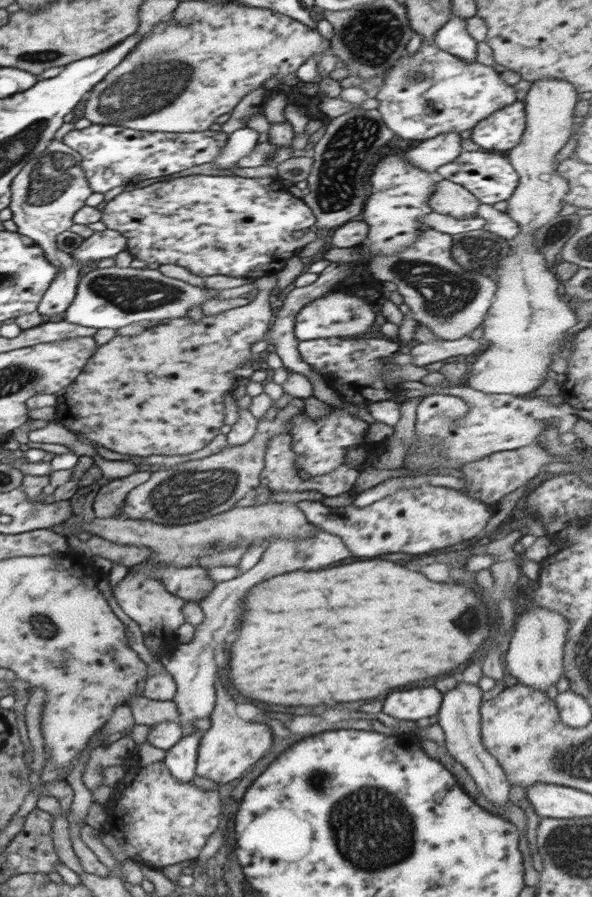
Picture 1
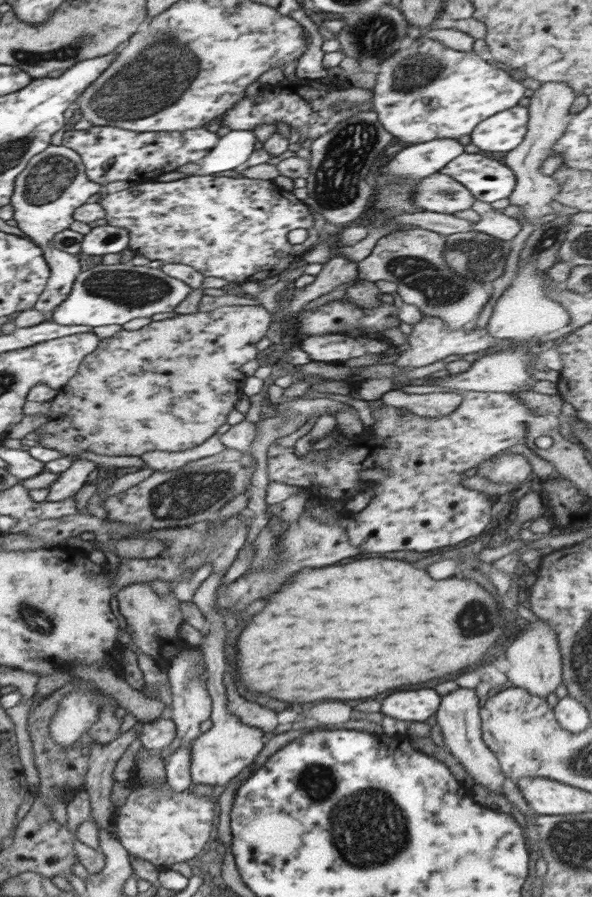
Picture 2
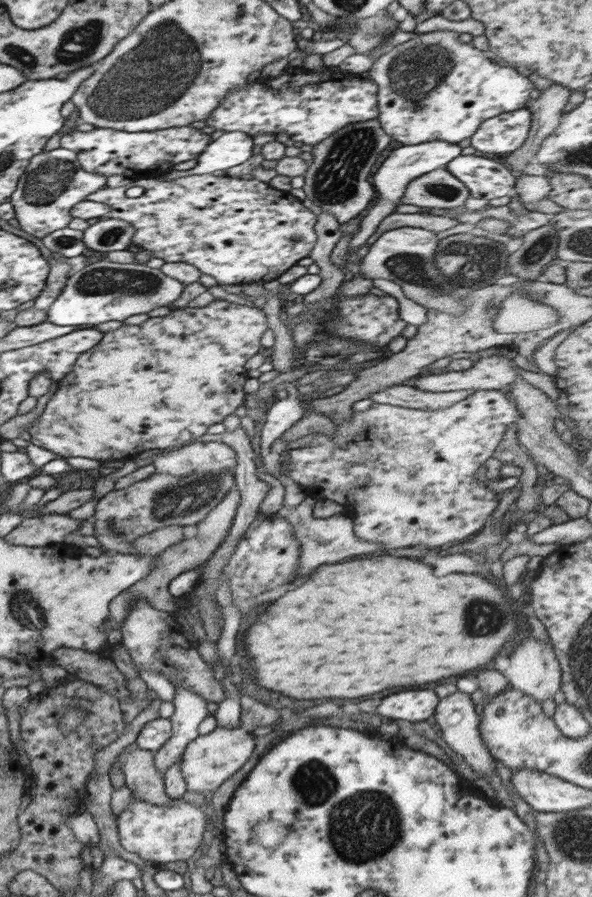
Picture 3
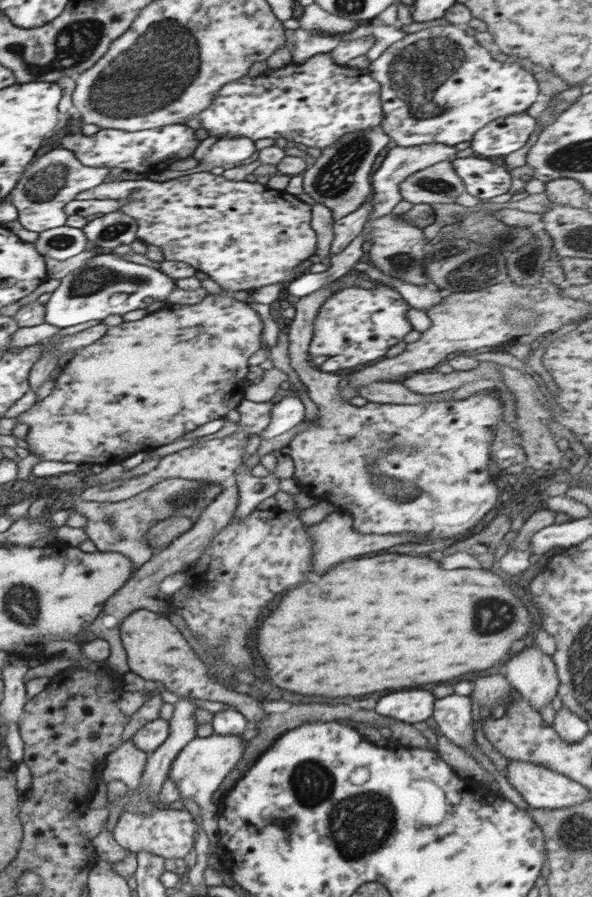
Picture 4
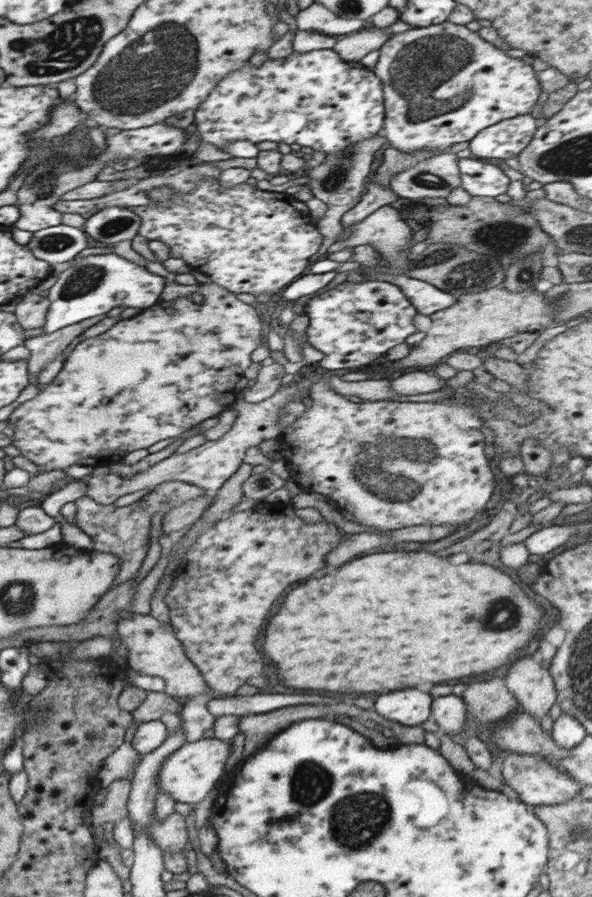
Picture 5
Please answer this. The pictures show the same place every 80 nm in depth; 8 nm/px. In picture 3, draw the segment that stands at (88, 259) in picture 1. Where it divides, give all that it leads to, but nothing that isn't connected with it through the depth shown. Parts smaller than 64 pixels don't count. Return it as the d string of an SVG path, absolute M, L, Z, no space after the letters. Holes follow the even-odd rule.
M109 217L83 231L83 242L86 248L101 253L126 250L132 245L135 232L129 222Z

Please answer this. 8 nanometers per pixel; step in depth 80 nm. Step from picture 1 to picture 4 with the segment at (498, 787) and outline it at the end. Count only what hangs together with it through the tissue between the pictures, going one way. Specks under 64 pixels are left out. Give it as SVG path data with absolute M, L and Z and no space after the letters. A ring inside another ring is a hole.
M452 694L440 698L434 704L432 717L438 723L438 734L470 754L475 742L475 726L472 726L472 703L469 696Z

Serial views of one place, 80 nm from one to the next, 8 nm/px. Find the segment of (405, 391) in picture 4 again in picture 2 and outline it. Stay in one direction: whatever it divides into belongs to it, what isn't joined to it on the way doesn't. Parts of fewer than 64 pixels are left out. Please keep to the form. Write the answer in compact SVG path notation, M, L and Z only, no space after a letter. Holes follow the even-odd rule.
M400 388L385 392L380 400L386 406L406 408L418 416L437 418L454 412L462 404L463 398L461 394L450 390L412 394Z

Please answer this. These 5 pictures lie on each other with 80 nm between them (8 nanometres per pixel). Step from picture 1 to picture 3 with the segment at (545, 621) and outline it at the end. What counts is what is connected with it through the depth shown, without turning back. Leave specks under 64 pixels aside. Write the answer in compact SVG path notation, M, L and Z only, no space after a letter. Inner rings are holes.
M530 635L523 640L522 644L513 648L509 659L510 666L503 674L508 678L511 688L518 689L542 702L548 698L553 698L554 694L561 689L562 671L557 654L553 649L553 643L538 640Z

